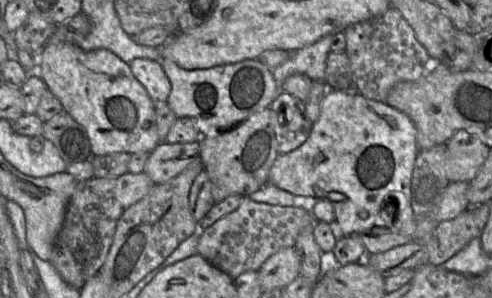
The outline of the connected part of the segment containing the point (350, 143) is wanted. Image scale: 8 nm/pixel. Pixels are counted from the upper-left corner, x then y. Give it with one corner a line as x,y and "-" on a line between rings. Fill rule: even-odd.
328,90
309,137
297,149
277,156
268,183
297,197
329,201
335,210
336,230
340,237
362,233
412,236
417,228
417,218
411,207
411,178
418,151
416,129
405,113
385,102
365,98
357,91
-
390,197
395,197
398,210
393,216
386,217
382,215
382,206

